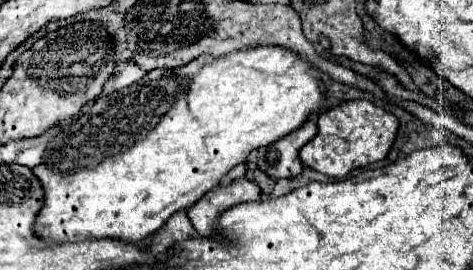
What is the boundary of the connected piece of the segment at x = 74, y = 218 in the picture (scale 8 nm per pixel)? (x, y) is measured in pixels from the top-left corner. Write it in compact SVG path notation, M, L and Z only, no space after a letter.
M252 47L246 51L238 51L232 55L224 57L210 57L210 55L200 55L198 59L190 61L190 65L182 65L180 69L154 69L146 73L140 81L114 91L110 95L104 95L94 101L94 105L88 105L82 109L80 117L70 123L68 129L60 131L46 147L44 151L44 161L32 169L32 173L38 177L42 189L44 189L44 203L42 209L38 211L38 221L34 223L34 235L42 237L48 243L76 243L84 239L118 239L126 243L138 243L146 239L148 235L156 233L172 213L190 209L206 191L216 187L220 179L238 163L244 163L246 157L250 155L252 149L272 145L286 133L296 131L306 117L314 115L316 111L322 109L324 103L324 91L320 91L320 81L310 73L314 67L300 59L296 53L284 49L284 47Z

